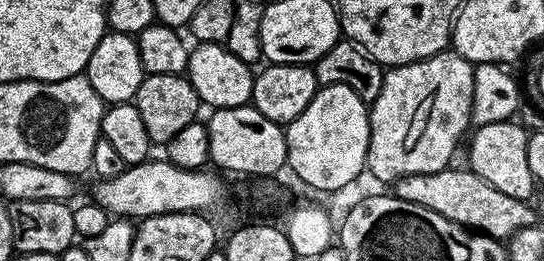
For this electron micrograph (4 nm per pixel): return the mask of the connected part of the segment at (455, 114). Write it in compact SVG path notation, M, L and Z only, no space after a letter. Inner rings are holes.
M451 49L416 63L402 63L399 67L390 68L384 74L381 93L369 107L371 132L366 165L369 175L371 171L373 178L380 179L387 185L394 185L405 177L448 170L450 163L447 162L454 157L459 138L463 134L464 138L472 126L474 72L473 64Z

